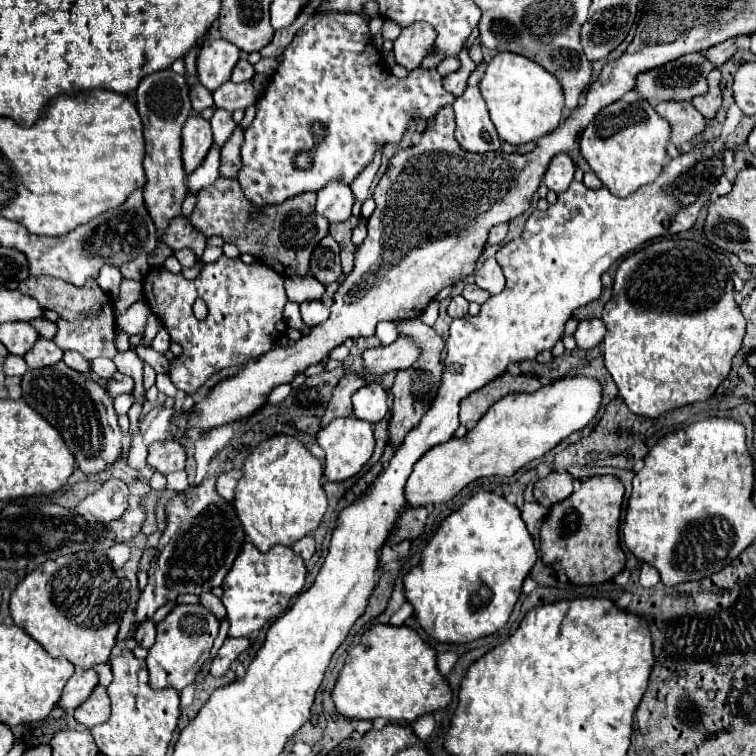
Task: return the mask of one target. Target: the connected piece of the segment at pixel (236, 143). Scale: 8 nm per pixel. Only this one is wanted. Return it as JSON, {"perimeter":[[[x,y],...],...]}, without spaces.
{"perimeter":[[[238,125],[230,139],[222,147],[222,165],[220,165],[220,175],[224,177],[238,177],[238,171],[242,169],[242,157],[240,149],[244,143],[244,129]]]}

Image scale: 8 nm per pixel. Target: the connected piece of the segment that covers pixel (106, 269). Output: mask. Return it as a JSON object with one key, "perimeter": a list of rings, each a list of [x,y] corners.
{"perimeter":[[[104,265],[100,269],[100,275],[98,275],[98,285],[108,293],[112,295],[112,299],[118,297],[118,285],[120,285],[120,269],[114,267],[114,265]]]}

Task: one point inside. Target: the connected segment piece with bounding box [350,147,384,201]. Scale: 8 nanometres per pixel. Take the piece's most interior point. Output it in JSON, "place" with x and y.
{"place":[360,186]}

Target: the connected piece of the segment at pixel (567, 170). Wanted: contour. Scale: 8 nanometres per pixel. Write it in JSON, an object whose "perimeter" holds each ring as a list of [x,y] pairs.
{"perimeter":[[[558,153],[556,157],[552,157],[550,165],[548,165],[548,171],[544,175],[544,183],[550,191],[554,193],[562,193],[568,189],[568,185],[572,183],[574,179],[574,171],[576,171],[576,165],[574,161],[568,157],[568,153]]]}

